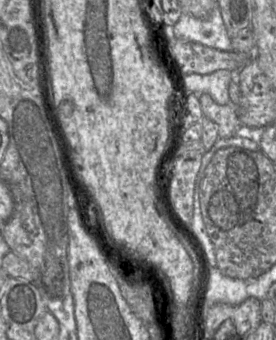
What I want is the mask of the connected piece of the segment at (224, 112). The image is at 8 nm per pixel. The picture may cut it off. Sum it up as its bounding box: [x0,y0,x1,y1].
[199,94,241,138]

